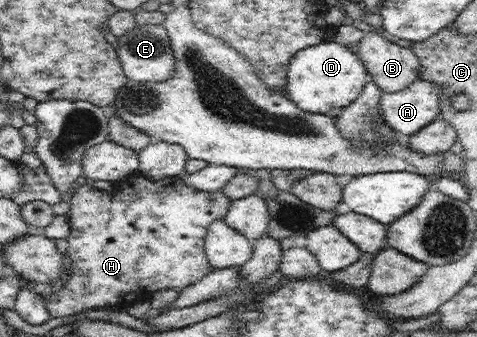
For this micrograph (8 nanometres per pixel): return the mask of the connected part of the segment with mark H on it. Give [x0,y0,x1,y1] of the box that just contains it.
[44,171,232,317]

